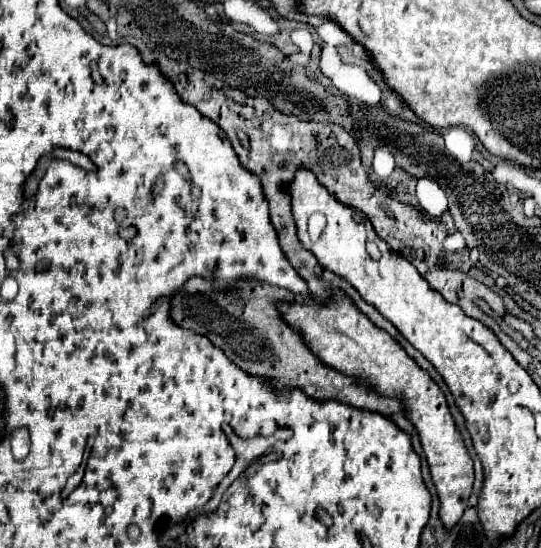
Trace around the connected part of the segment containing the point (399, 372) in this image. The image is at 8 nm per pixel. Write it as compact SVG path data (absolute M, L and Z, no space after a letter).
M338 293L334 301L330 301L328 305L280 303L278 309L284 315L284 319L288 319L288 323L304 335L312 353L316 353L320 361L348 375L366 379L376 391L384 395L398 395L408 403L408 417L420 433L432 481L440 497L440 519L444 527L452 527L452 523L458 523L472 493L474 469L472 459L468 457L468 451L464 447L464 441L448 411L446 399L442 391L436 387L436 383L430 379L430 375L426 375L426 371L422 371L388 333L372 325L370 319L362 315L354 307L354 303L346 299L342 293Z

